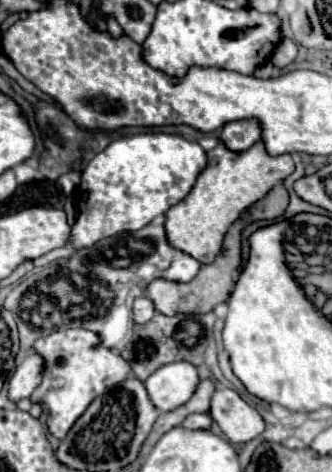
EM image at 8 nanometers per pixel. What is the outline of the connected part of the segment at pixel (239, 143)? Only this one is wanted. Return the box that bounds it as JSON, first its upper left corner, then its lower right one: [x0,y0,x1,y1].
[221,118,261,152]

